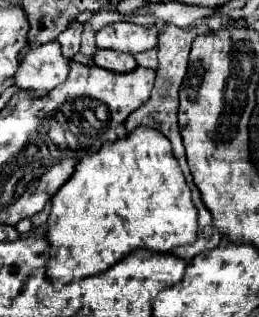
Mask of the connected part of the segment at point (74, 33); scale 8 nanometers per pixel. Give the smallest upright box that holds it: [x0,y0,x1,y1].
[57,20,83,58]

